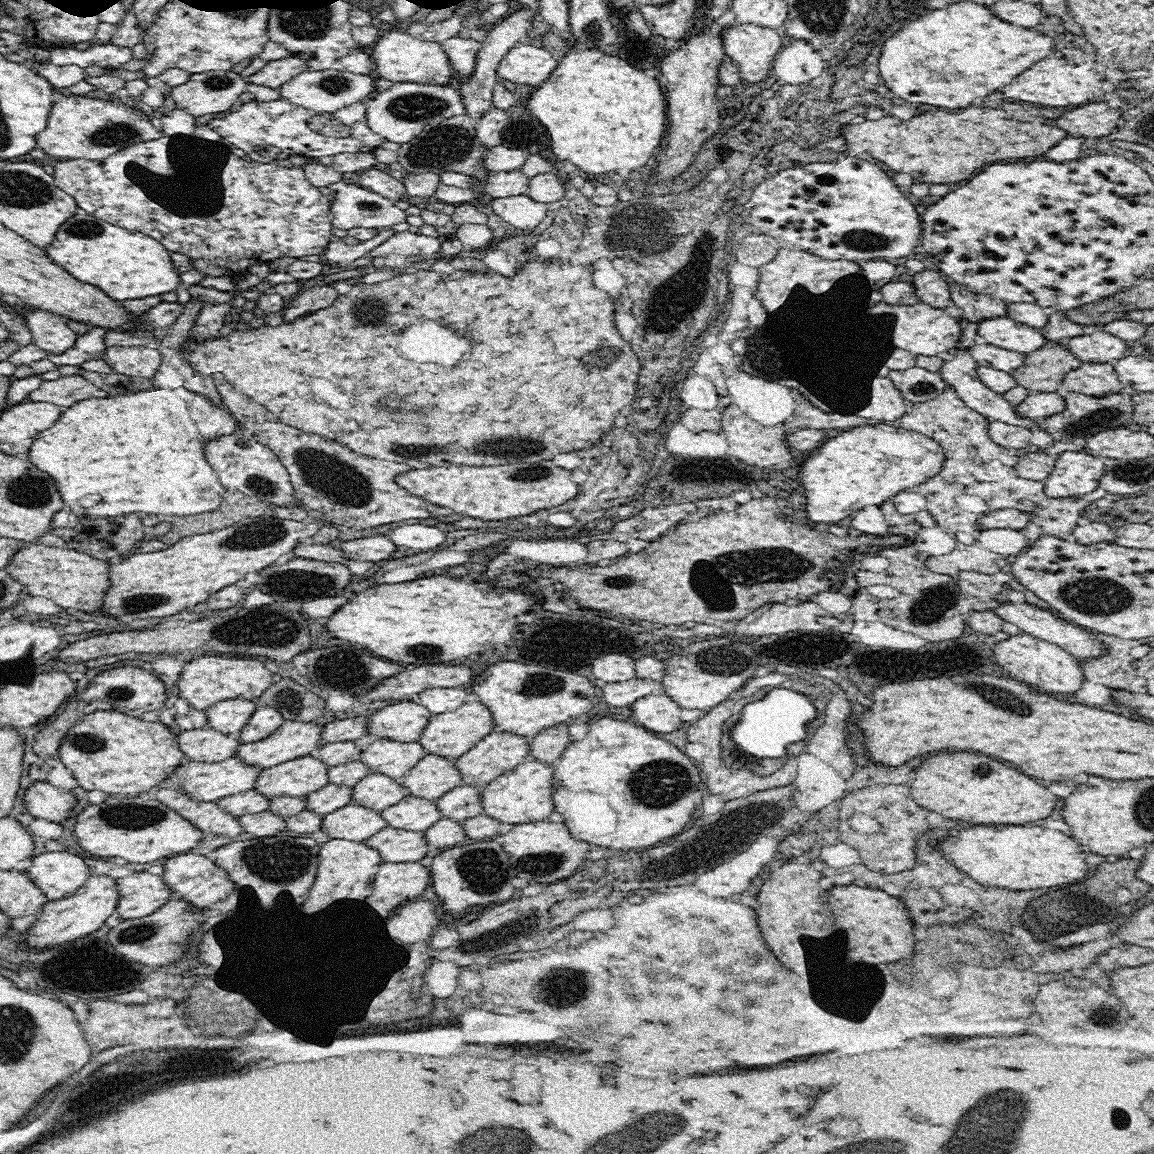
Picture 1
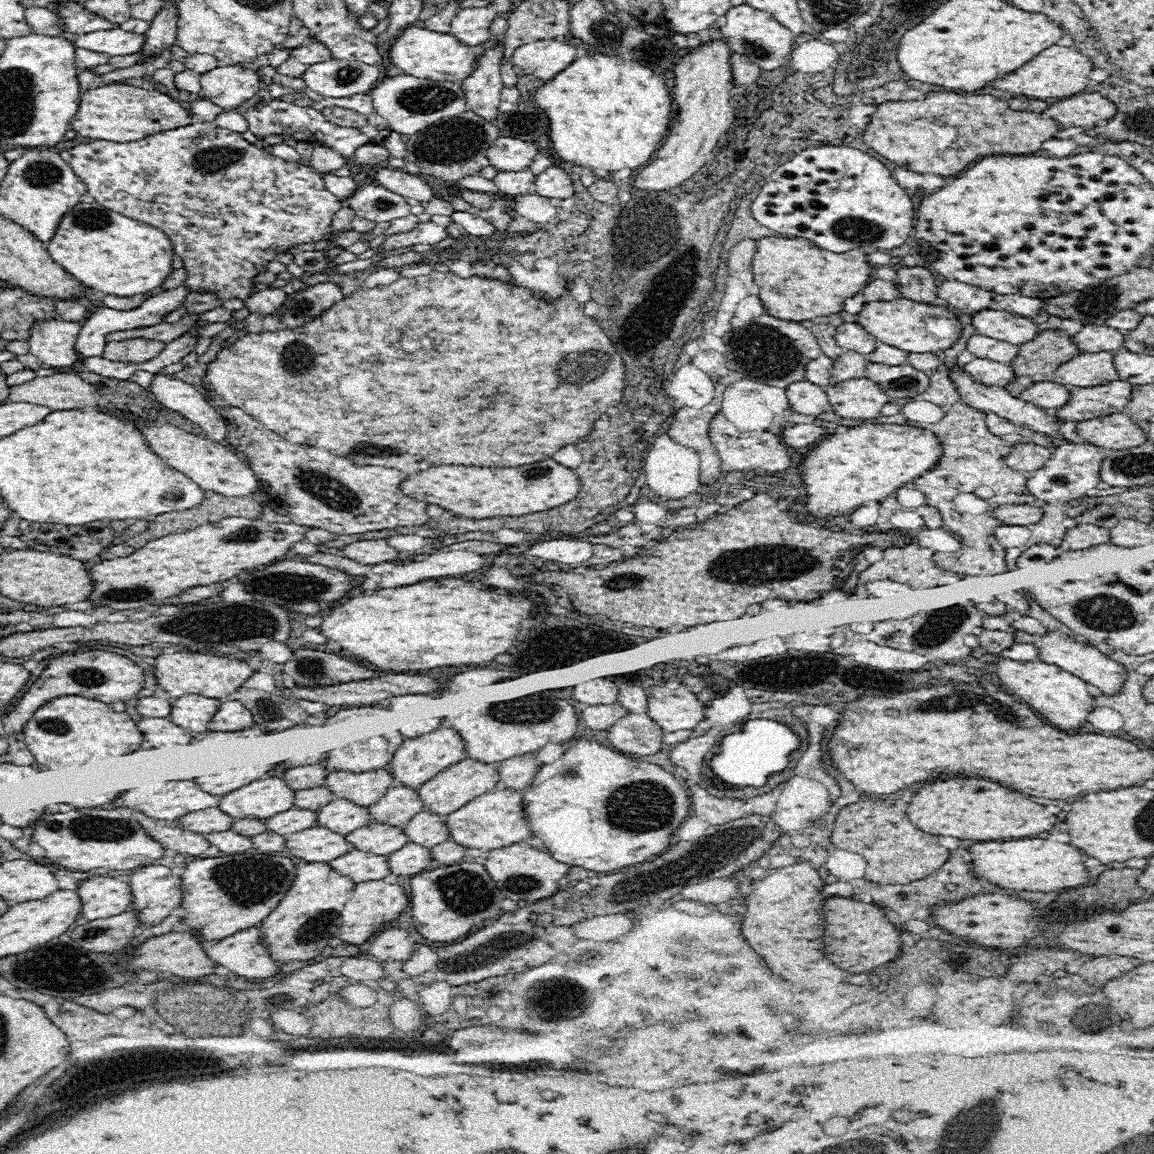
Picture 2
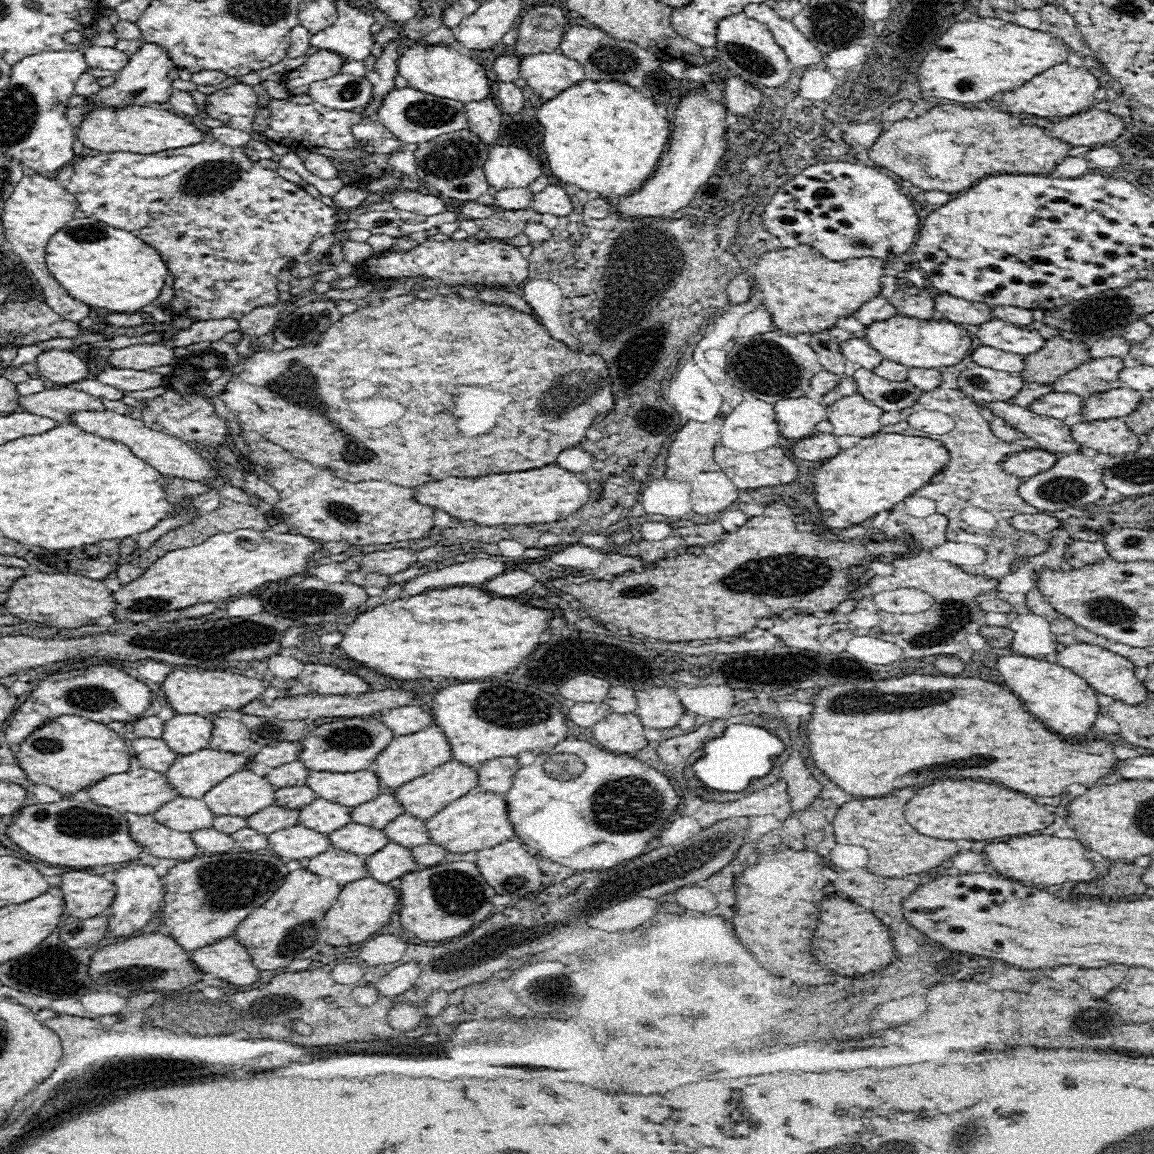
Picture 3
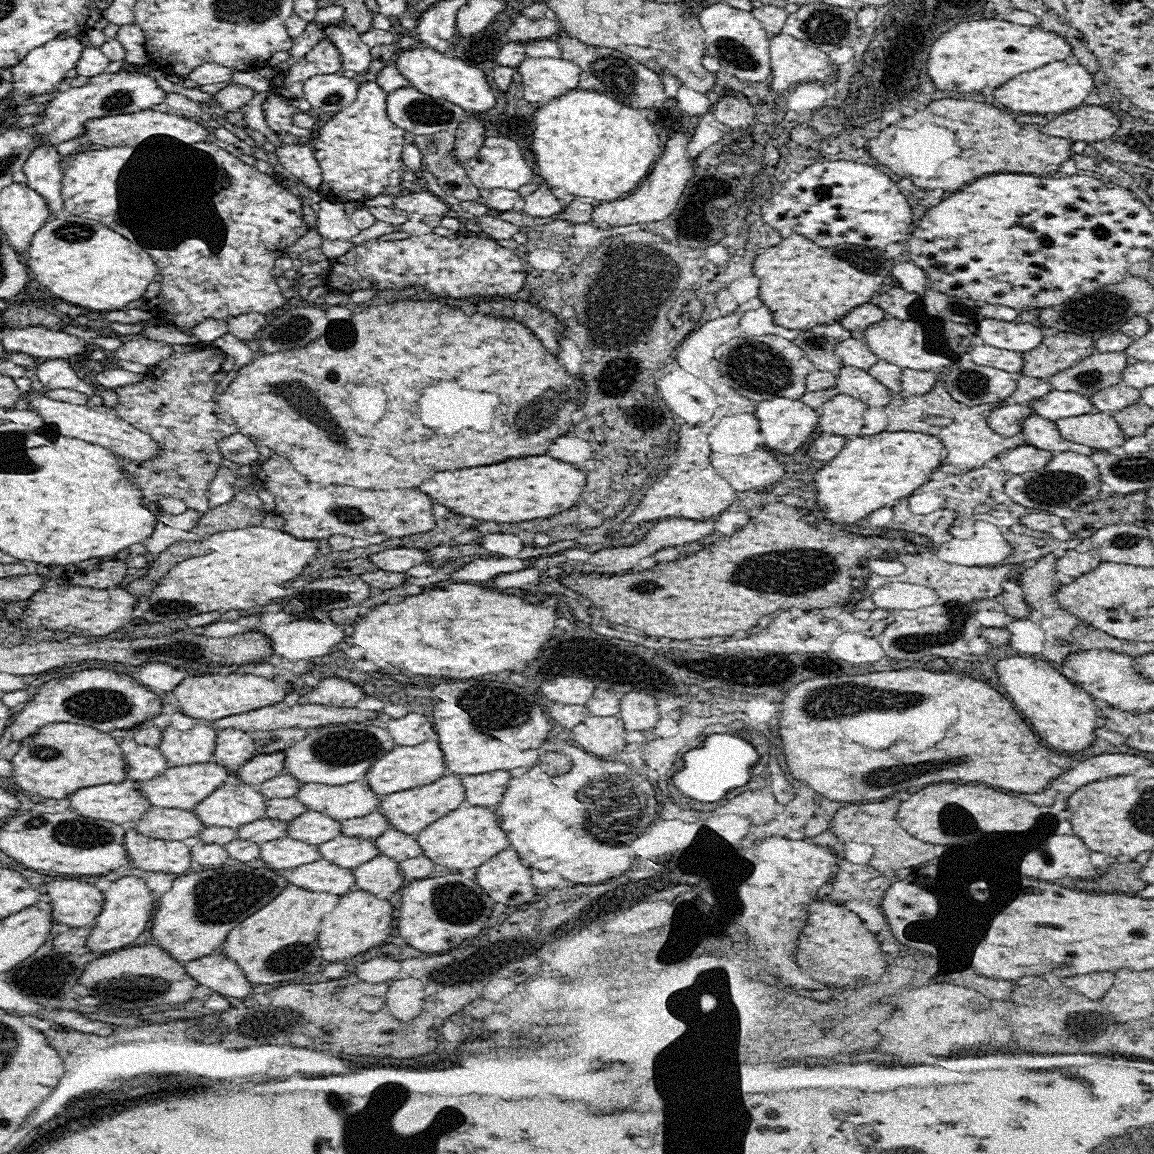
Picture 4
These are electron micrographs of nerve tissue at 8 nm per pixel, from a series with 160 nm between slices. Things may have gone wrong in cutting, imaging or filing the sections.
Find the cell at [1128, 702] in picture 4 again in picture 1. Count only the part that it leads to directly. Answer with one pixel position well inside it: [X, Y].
[1032, 619]

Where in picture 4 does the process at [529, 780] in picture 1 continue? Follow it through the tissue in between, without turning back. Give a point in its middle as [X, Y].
[461, 840]

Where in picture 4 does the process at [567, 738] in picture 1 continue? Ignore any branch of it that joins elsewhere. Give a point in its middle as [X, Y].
[487, 790]

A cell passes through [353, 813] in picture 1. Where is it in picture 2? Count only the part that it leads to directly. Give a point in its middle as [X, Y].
[317, 844]

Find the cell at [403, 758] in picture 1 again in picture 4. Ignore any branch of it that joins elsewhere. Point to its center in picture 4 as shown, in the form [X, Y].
[348, 802]

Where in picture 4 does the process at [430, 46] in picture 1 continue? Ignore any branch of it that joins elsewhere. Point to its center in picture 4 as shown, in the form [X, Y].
[431, 73]

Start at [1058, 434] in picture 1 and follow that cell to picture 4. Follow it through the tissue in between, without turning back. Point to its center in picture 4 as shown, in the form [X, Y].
[1114, 398]

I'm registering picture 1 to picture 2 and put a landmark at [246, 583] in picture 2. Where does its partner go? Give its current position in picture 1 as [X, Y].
[271, 586]

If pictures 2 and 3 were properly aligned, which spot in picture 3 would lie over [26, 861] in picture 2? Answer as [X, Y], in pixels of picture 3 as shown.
[24, 852]

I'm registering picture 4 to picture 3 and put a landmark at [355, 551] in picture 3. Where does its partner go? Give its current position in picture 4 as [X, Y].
[348, 546]

